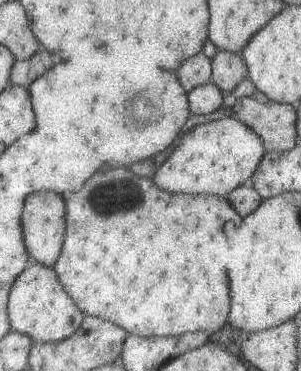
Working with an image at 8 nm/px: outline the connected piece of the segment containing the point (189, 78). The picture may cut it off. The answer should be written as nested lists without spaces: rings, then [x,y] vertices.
[[[202,50],[183,60],[175,70],[177,79],[186,92],[196,86],[211,83],[211,59],[207,58]]]

